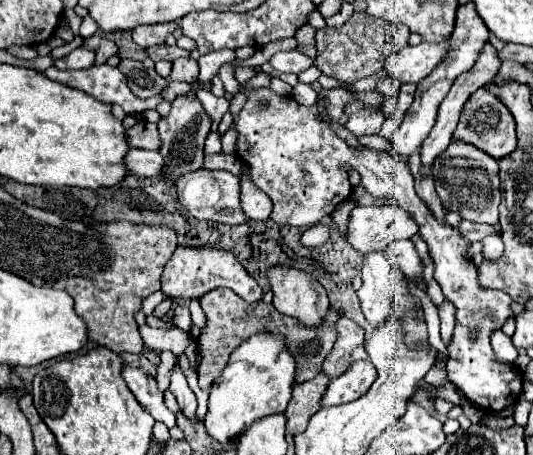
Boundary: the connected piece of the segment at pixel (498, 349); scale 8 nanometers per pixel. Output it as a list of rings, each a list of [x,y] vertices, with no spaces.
[[[495,331],[493,335],[493,353],[497,363],[515,363],[517,361],[517,347],[513,345],[511,337],[507,337],[503,331]]]

